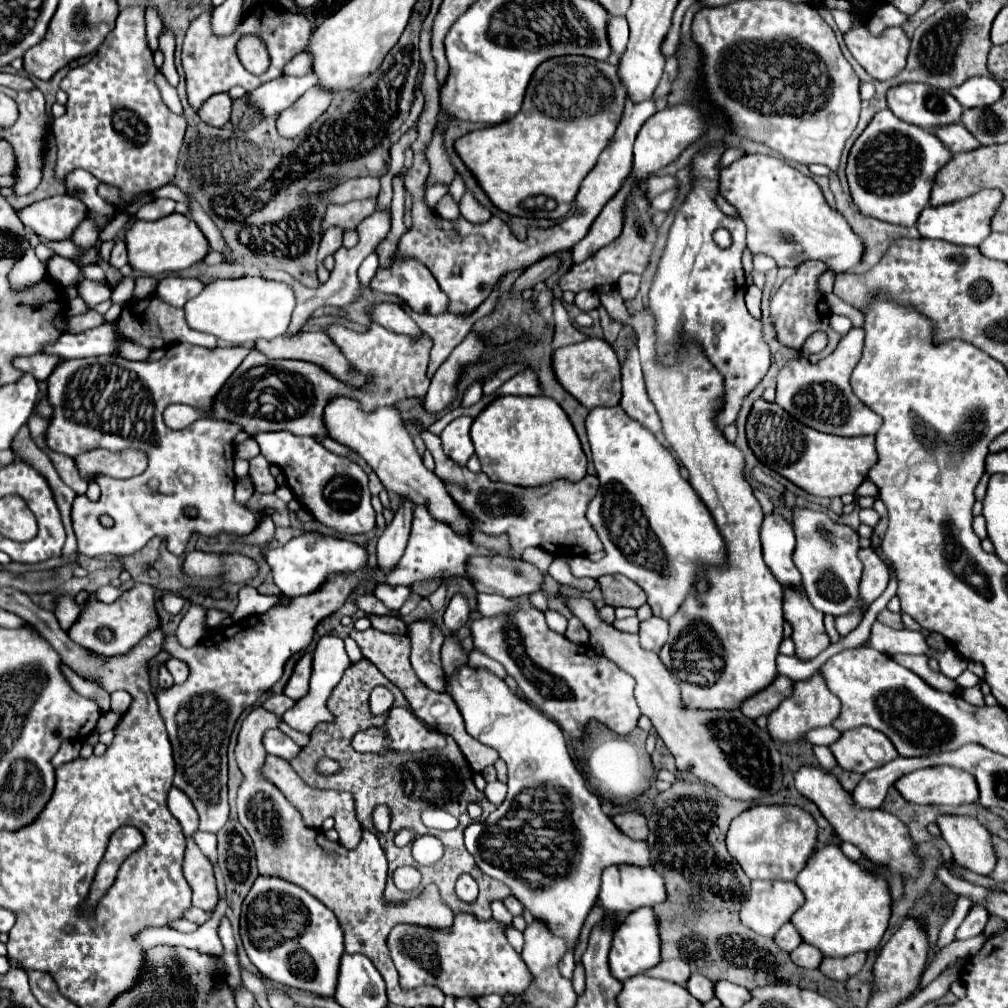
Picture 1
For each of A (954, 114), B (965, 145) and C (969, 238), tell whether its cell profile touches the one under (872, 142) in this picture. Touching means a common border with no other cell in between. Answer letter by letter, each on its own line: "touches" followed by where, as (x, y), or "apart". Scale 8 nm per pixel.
A: touches (907, 121)
B: touches (942, 142)
C: touches (920, 214)

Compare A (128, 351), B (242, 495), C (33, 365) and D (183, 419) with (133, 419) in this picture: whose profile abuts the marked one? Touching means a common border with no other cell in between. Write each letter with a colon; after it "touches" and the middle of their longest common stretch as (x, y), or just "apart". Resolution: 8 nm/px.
A: touches (132, 359)
B: touches (234, 497)
C: touches (54, 367)
D: touches (181, 403)

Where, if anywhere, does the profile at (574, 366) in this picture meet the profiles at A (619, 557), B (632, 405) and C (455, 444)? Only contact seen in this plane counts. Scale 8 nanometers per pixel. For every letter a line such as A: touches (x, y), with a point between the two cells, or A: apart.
A: touches (603, 406)
B: touches (620, 385)
C: apart

